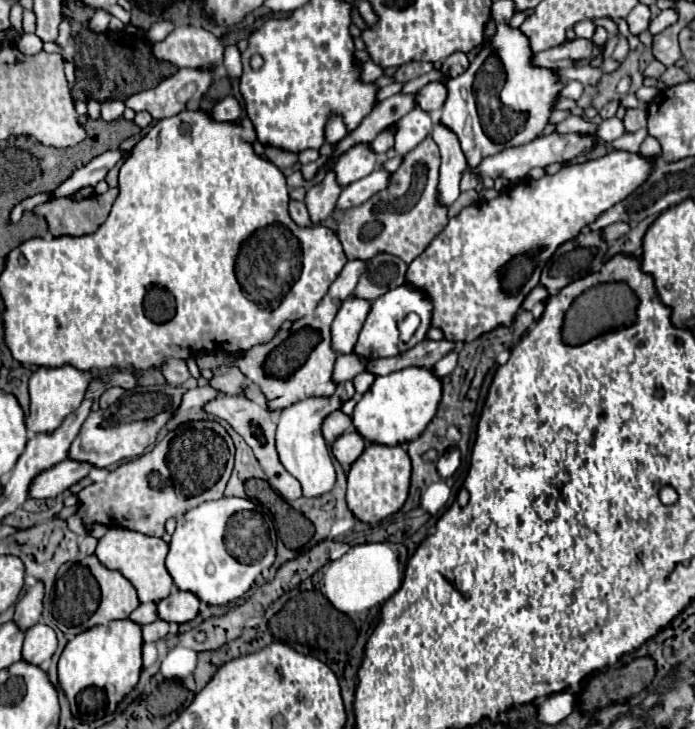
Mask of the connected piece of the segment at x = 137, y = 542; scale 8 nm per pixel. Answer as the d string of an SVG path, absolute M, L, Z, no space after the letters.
M111 528L97 544L95 556L111 570L119 570L129 582L137 588L141 602L159 602L167 598L173 588L173 578L165 568L165 556L169 552L169 544L157 536L133 532L127 528Z

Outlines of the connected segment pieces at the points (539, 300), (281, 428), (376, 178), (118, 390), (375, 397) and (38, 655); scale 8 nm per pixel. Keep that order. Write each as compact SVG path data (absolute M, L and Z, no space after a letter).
M536 286L524 299L521 308L531 311L536 305L540 305L540 317L543 313L545 301L549 297L547 290L541 286Z
M343 382L343 384L337 384L333 398L307 398L303 402L297 402L297 404L281 410L281 416L277 422L277 454L279 454L279 460L285 466L285 470L301 482L303 496L307 496L307 498L317 498L317 496L327 494L337 482L333 458L321 436L321 422L323 422L325 414L341 408L343 398L349 400L353 394L355 394L353 382Z
M375 170L373 174L345 186L337 198L337 204L335 208L345 212L347 208L353 208L353 206L359 206L361 202L369 200L377 190L383 190L385 188L385 182L389 182L389 172L381 172L381 170Z
M117 384L109 386L109 388L101 394L101 406L109 406L109 404L117 402L117 400L121 398L121 394L125 394L125 390L123 390L121 386L117 386Z
M409 366L387 376L377 376L371 388L361 396L353 412L357 432L369 442L403 444L415 440L431 422L441 402L443 384L431 368Z
M37 622L25 632L23 660L35 666L45 666L47 660L55 654L55 650L57 650L57 634L51 626Z

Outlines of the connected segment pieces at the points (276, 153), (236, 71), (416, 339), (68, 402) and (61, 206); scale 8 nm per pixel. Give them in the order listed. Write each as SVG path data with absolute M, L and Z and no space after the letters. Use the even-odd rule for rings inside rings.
M263 146L265 148L265 156L281 170L293 166L297 162L297 154L295 152L289 152L289 150L283 150L283 148L275 148L275 146Z
M228 45L224 48L223 64L227 68L229 78L239 78L243 64L241 64L241 52L236 45Z
M407 284L397 286L389 292L385 292L381 298L373 300L371 304L371 312L363 324L363 330L359 334L359 340L355 344L355 354L367 360L383 358L383 356L397 356L401 352L407 352L409 348L413 348L415 344L419 344L421 340L425 340L429 328L431 328L431 316L433 316L433 302L429 300L429 296L423 290L411 290ZM415 312L421 316L421 326L419 332L409 340L409 342L401 342L399 340L399 322L409 314Z
M63 364L59 368L35 370L29 380L29 396L31 396L29 428L33 432L53 432L57 426L61 426L61 422L73 410L77 410L77 406L81 404L91 380L93 380L93 374L89 370L79 370L73 364Z
M109 188L101 196L85 198L79 202L59 198L37 206L35 214L47 218L53 236L83 236L95 232L107 220L117 194L117 188Z

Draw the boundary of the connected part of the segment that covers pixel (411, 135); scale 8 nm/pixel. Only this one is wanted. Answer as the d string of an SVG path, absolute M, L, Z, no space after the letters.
M419 107L414 108L405 114L403 118L397 120L395 128L395 150L397 154L407 154L409 150L413 150L427 134L432 130L433 122L429 114L422 111Z

